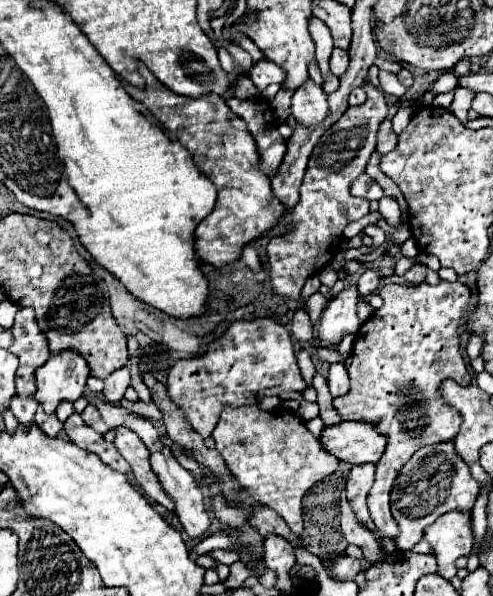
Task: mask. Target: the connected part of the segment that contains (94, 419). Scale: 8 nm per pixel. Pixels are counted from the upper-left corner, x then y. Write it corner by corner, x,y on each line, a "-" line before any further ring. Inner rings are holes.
88,404
86,406
86,410
82,412
82,420
90,426
90,428
94,428
96,432
100,432
100,434
106,434
110,428
104,424
104,420
102,420
102,416
100,416
100,412
98,412
98,408
94,408
92,404

